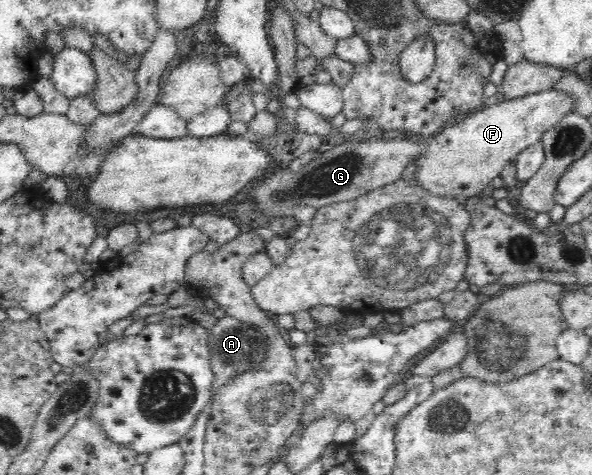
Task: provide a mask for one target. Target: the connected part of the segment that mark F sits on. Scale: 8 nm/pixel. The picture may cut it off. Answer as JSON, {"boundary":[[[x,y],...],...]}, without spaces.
{"boundary":[[[561,89],[539,91],[514,99],[493,100],[482,111],[476,111],[453,121],[441,129],[437,136],[430,139],[427,150],[416,160],[417,172],[414,178],[420,182],[421,187],[429,190],[429,193],[459,200],[475,197],[489,186],[496,176],[504,173],[505,166],[510,160],[516,159],[525,148],[541,141],[547,130],[556,126],[557,122],[563,120],[567,114],[573,113],[573,110],[575,110],[573,96]]]}

